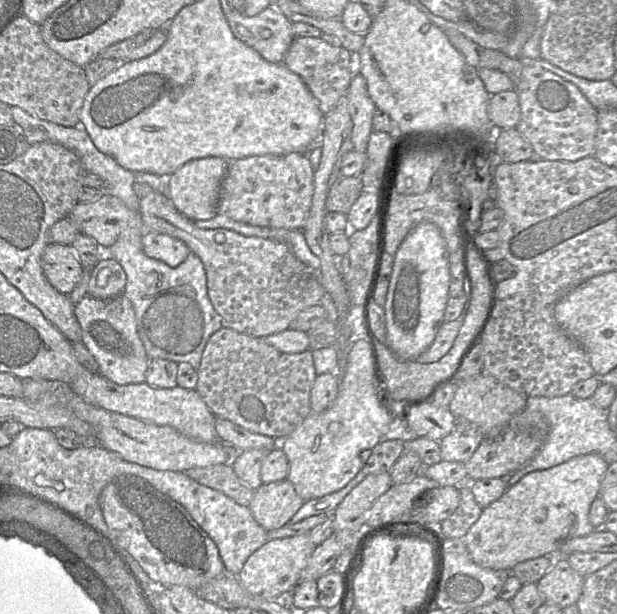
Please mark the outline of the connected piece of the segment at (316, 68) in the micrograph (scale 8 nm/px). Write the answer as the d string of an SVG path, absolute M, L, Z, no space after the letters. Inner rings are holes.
M295 37L283 60L297 74L318 102L323 115L328 114L346 96L355 73L355 56L344 47L331 46L320 37Z

